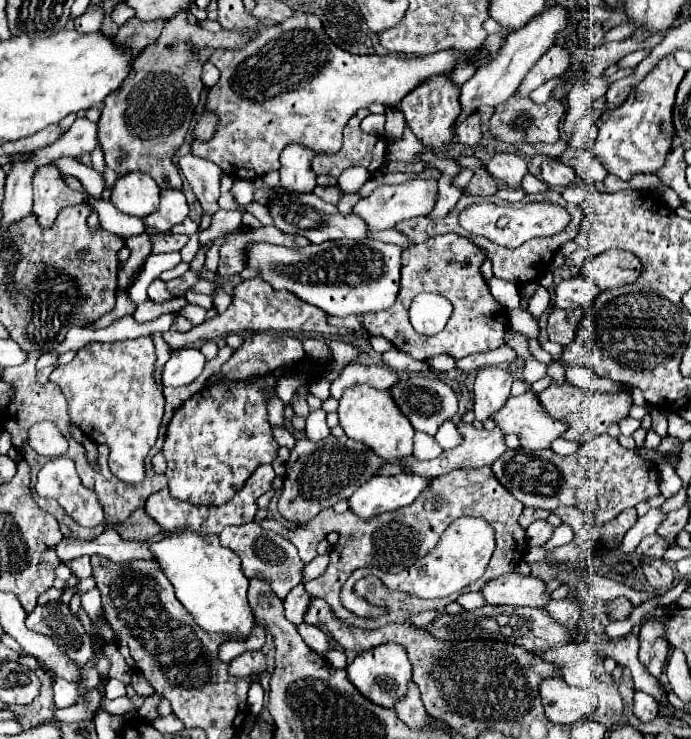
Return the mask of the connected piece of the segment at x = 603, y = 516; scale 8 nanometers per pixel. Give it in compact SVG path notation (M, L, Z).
M608 433L580 443L572 455L556 455L550 449L524 449L506 451L492 463L492 473L520 503L526 507L540 507L554 511L560 505L574 505L598 523L612 521L620 511L636 507L648 497L660 495L656 463L642 459L634 449L622 447Z

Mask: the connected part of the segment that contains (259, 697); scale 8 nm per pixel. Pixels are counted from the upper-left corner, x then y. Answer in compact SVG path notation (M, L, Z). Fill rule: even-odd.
M252 681L248 690L247 703L249 706L253 706L256 704L256 708L248 708L250 714L255 717L258 717L261 714L261 710L263 708L264 703L263 694L264 690L261 685L258 682Z

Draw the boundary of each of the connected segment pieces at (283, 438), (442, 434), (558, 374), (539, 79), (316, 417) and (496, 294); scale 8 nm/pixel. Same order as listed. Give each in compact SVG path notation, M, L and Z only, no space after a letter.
M272 427L272 433L274 433L274 439L276 439L278 445L284 445L288 449L294 447L296 439L294 439L294 435L288 429L284 429L284 427Z
M444 421L444 425L440 425L440 431L434 435L434 439L442 445L442 449L450 449L450 447L456 447L460 445L462 437L460 433L456 431L456 425L452 421Z
M552 361L551 363L547 369L547 375L552 378L553 383L562 385L567 382L564 367L556 361Z
M552 47L548 49L548 53L544 53L544 57L540 57L540 61L536 61L534 69L530 69L522 81L522 85L518 87L518 97L528 97L536 87L540 87L542 83L546 83L548 79L560 77L566 67L568 67L568 53L564 53L562 47Z
M316 409L308 415L306 419L306 435L312 441L320 441L330 433L328 425L326 425L326 411L324 409Z
M492 277L488 281L488 287L490 287L490 293L496 301L500 301L500 305L504 305L504 309L512 311L520 305L520 295L518 295L518 287L514 283L508 283L508 281L502 281L502 279L496 279Z

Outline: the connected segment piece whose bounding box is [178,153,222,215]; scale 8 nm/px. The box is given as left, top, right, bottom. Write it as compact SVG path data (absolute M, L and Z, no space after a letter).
M192 153L182 155L178 159L178 169L184 171L184 177L188 179L194 195L198 197L204 213L214 215L216 203L220 196L220 175L222 169L214 163L208 163L206 159L198 159Z

